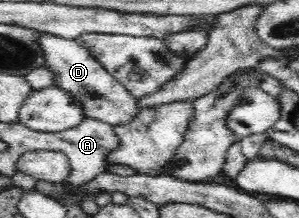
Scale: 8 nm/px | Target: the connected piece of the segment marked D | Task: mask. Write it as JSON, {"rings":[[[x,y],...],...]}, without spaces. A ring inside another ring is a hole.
{"rings":[[[38,33],[38,44],[43,51],[45,67],[53,71],[57,78],[55,85],[70,93],[74,102],[84,108],[84,116],[111,126],[127,124],[140,113],[138,101],[130,92],[106,71],[106,68],[88,51],[81,47],[74,39],[56,37],[50,33]]]}

